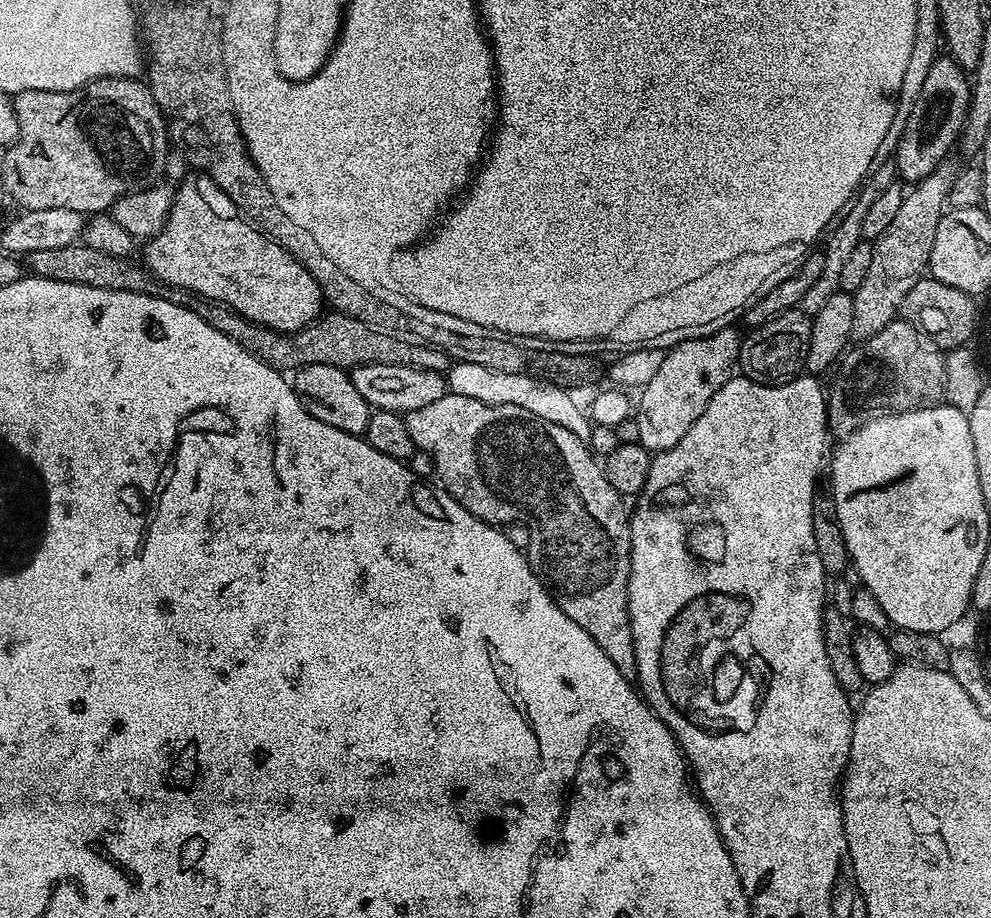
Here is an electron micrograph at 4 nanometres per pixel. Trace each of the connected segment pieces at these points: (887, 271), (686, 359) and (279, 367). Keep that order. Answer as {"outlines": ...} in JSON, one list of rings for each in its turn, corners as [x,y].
{"outlines":[[[[941,166],[933,170],[926,179],[919,181],[913,187],[916,189],[913,192],[909,191],[905,195],[894,222],[890,222],[890,226],[886,226],[883,234],[876,237],[872,245],[873,258],[871,259],[870,270],[867,271],[865,284],[852,296],[852,301],[854,302],[854,325],[851,327],[853,341],[867,342],[872,340],[886,326],[892,324],[900,316],[900,307],[906,298],[906,294],[910,294],[910,290],[914,290],[916,283],[925,275],[930,250],[934,246],[936,227],[944,216],[946,205],[948,204],[953,175],[953,169],[950,170],[948,166]]],[[[734,326],[712,335],[688,339],[670,348],[655,376],[643,385],[634,419],[638,422],[640,444],[655,454],[672,449],[702,414],[702,410],[735,375],[739,365],[741,333]]],[[[193,295],[187,297],[186,303],[190,310],[194,310],[194,314],[210,322],[214,330],[222,330],[222,334],[226,334],[226,338],[234,338],[234,342],[238,342],[242,350],[254,354],[254,358],[266,362],[266,366],[275,368],[281,374],[292,374],[297,368],[319,364],[338,366],[345,370],[361,368],[363,364],[377,364],[378,366],[414,366],[440,372],[450,360],[439,347],[423,342],[413,342],[408,338],[382,334],[335,310],[329,311],[329,316],[321,315],[312,324],[308,324],[297,332],[275,332],[260,324],[251,324],[245,316],[224,304],[213,304],[211,300]]]]}

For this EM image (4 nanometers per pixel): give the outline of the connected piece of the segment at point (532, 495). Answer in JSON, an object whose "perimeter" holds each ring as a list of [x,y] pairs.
{"perimeter":[[[448,392],[442,398],[438,398],[438,402],[430,402],[430,406],[422,406],[422,410],[407,413],[404,416],[404,422],[406,430],[410,430],[410,438],[416,443],[417,449],[421,453],[424,451],[436,463],[436,476],[444,483],[441,484],[443,491],[453,496],[471,516],[493,526],[511,526],[519,523],[527,527],[531,534],[526,549],[528,562],[540,577],[544,589],[552,595],[552,601],[560,607],[562,614],[566,614],[566,618],[574,618],[574,622],[578,622],[578,626],[582,626],[582,630],[586,630],[586,634],[590,634],[594,638],[594,642],[598,642],[598,646],[602,646],[602,650],[606,650],[610,662],[614,662],[614,666],[618,666],[621,674],[629,678],[635,677],[634,638],[628,617],[628,579],[632,565],[632,543],[628,529],[630,512],[627,507],[624,509],[625,497],[620,496],[618,490],[614,490],[614,486],[610,486],[601,461],[597,459],[589,445],[585,441],[579,440],[574,434],[570,434],[570,430],[566,430],[566,426],[546,422],[546,418],[538,418],[522,406],[487,404],[486,402],[478,402],[478,398],[466,398],[462,394],[454,394],[453,392]]]}

